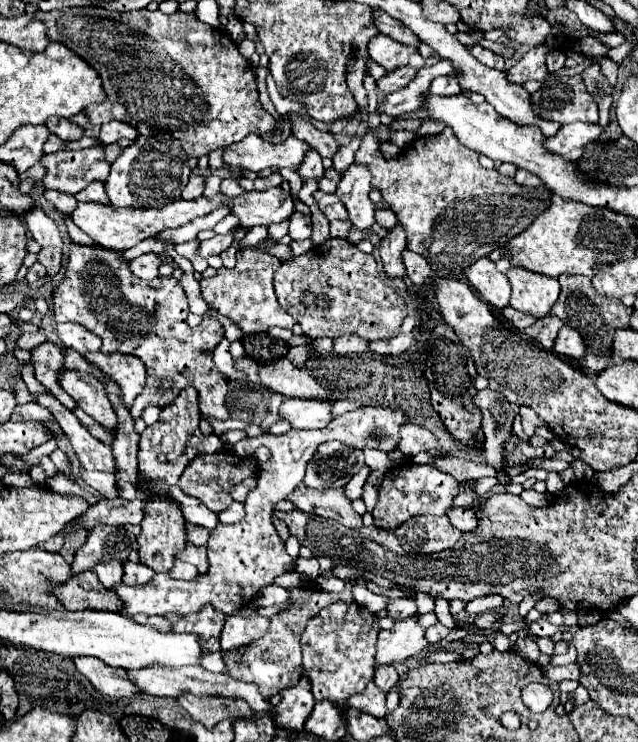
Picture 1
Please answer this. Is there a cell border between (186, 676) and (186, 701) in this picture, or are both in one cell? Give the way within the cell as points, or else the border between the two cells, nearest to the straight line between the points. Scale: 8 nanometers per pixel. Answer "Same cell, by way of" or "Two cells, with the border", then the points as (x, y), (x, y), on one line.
Two cells, with the border (176, 698), (180, 698), (184, 693), (199, 697), (225, 696), (226, 698), (241, 698), (249, 704), (253, 711), (256, 711), (258, 716)

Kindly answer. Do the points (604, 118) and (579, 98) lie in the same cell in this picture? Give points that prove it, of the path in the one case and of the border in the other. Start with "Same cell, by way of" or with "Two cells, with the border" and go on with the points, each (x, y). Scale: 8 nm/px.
Two cells, with the border (581, 75), (584, 79), (586, 90), (589, 91), (590, 96), (593, 96), (595, 98), (595, 101), (597, 102), (598, 124)

